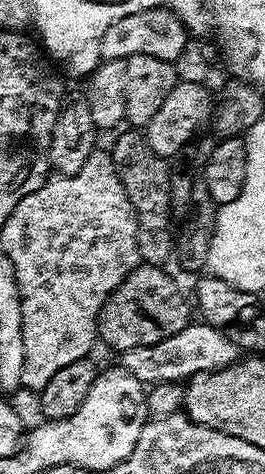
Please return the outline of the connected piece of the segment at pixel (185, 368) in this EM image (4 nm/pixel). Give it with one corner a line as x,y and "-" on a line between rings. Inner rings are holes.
191,322
184,330
172,334
172,338
164,338
164,342
140,346
121,353
120,364
135,378
141,380
143,385
153,386
186,382
191,376
227,368
229,364
239,359
239,356
239,348
219,328
205,322

